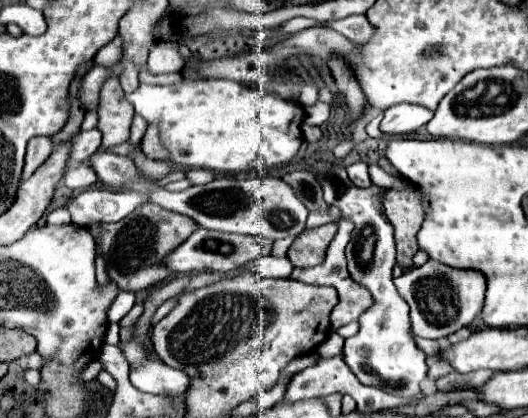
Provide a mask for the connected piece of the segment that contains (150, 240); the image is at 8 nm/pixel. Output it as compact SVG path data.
M150 202L142 204L120 222L98 226L98 244L102 256L108 262L108 276L118 284L120 290L128 292L146 290L172 278L174 272L166 266L166 258L172 250L176 250L176 246L186 242L186 238L194 230L198 230L198 224L192 218L182 216L178 212L170 212Z

